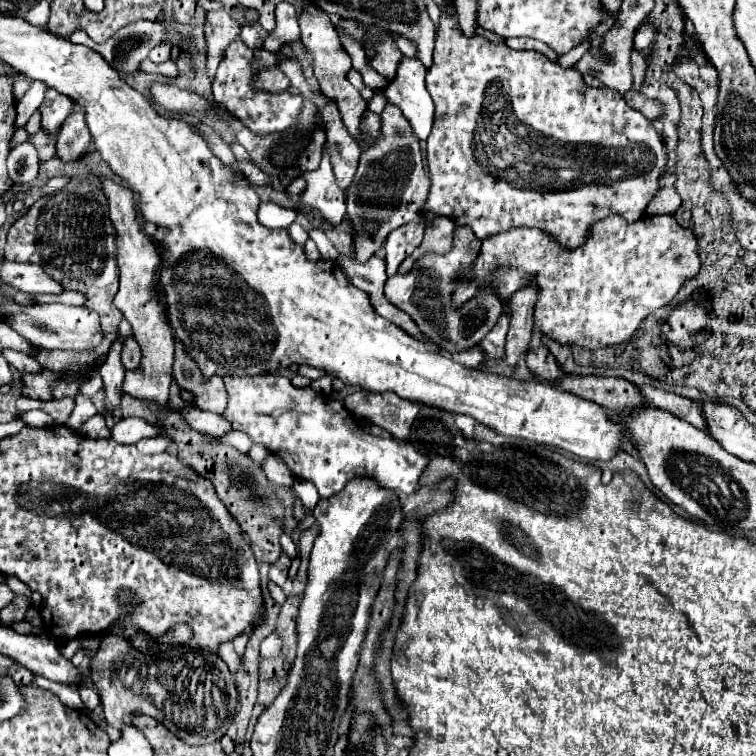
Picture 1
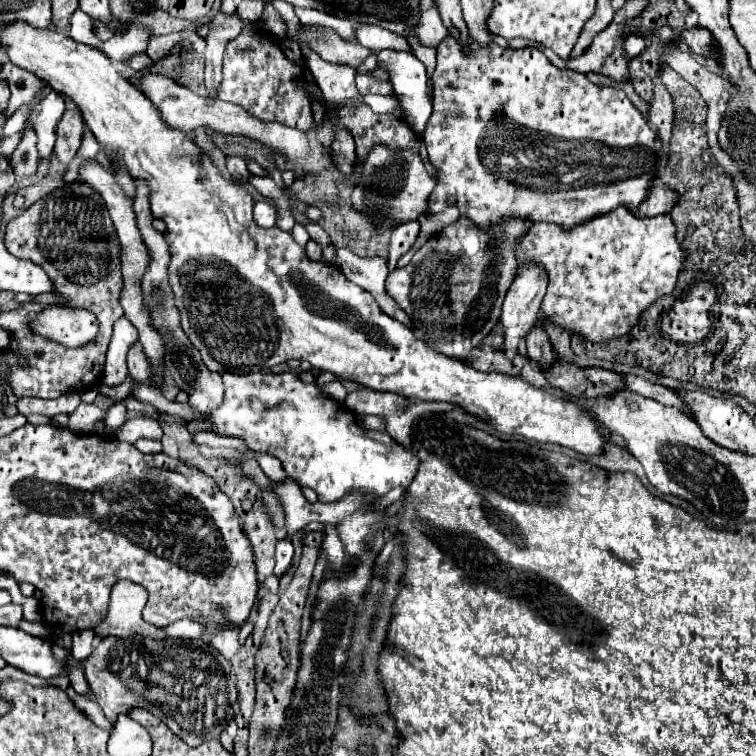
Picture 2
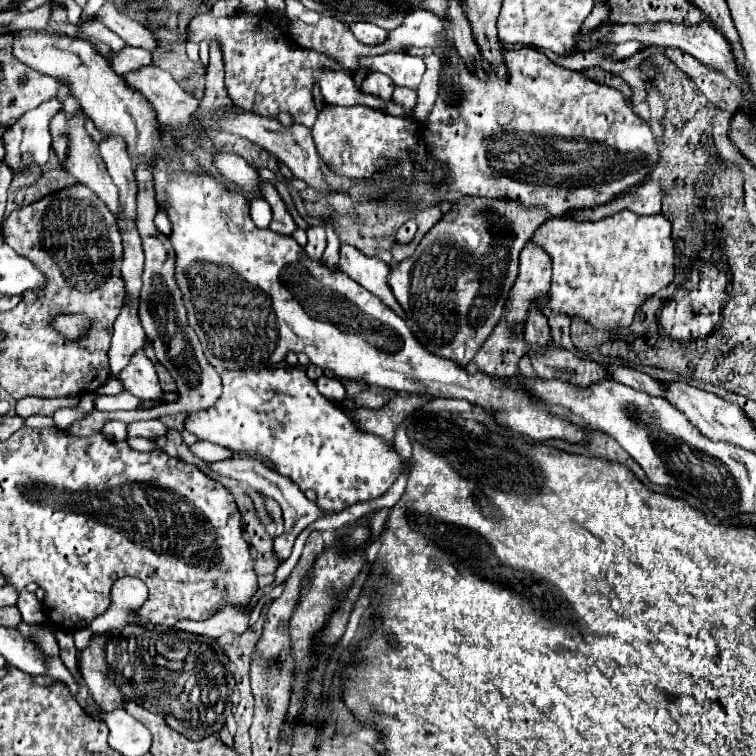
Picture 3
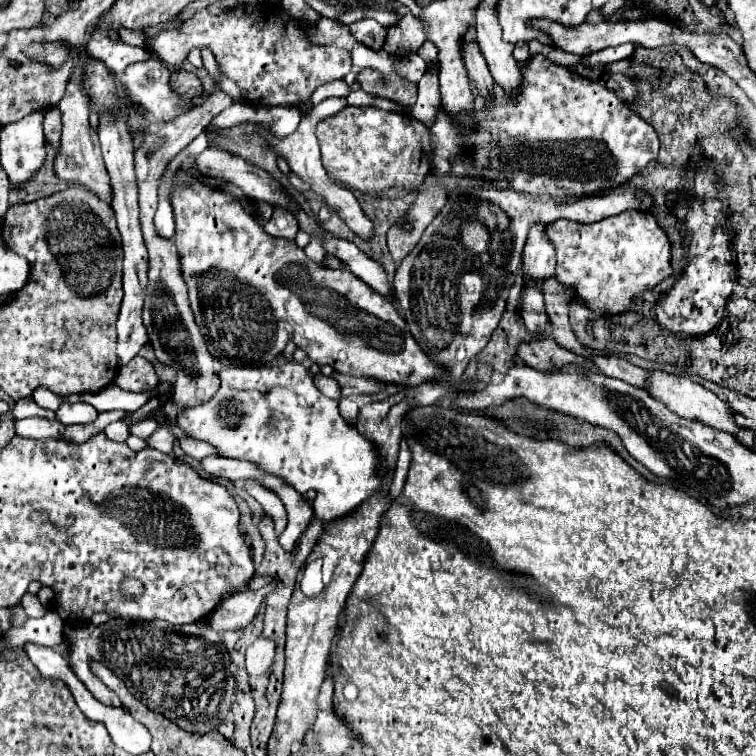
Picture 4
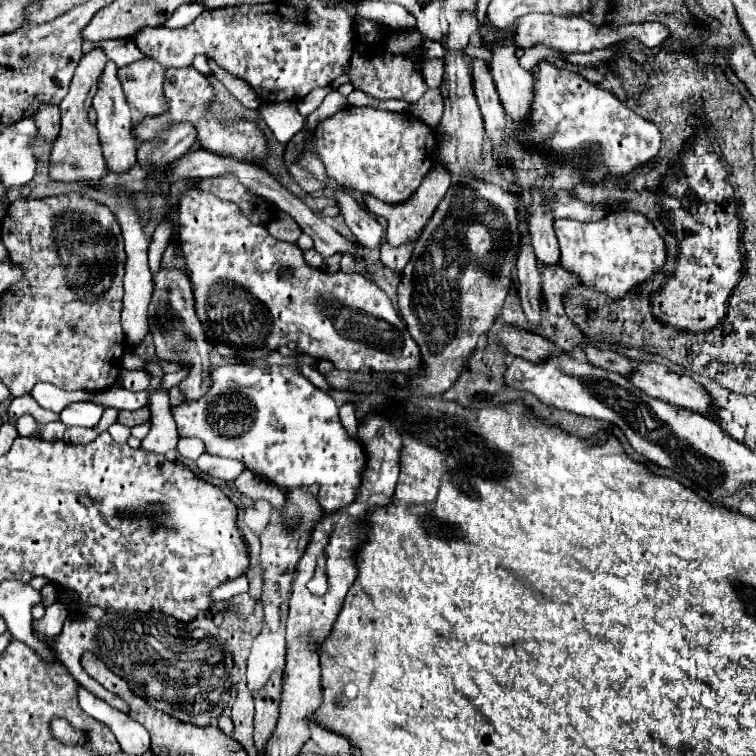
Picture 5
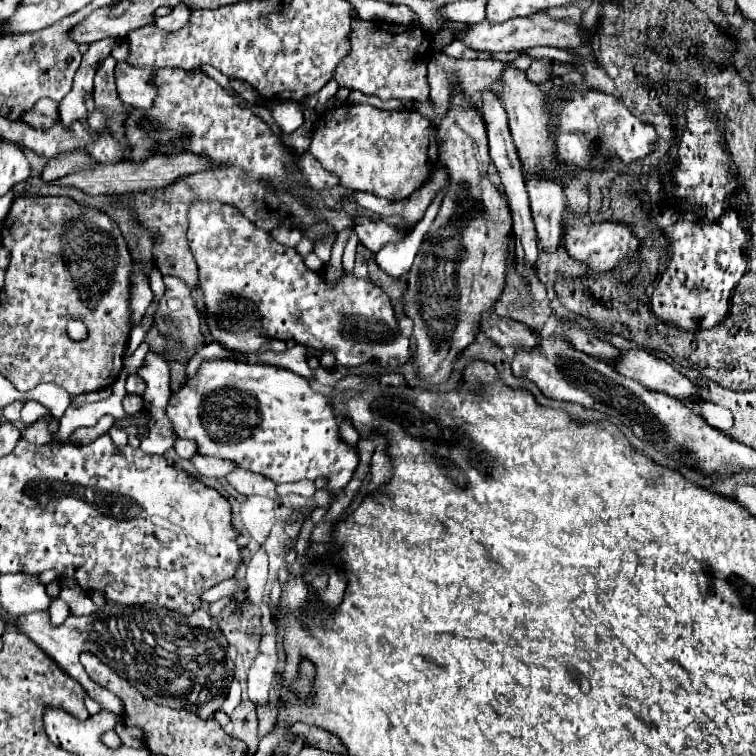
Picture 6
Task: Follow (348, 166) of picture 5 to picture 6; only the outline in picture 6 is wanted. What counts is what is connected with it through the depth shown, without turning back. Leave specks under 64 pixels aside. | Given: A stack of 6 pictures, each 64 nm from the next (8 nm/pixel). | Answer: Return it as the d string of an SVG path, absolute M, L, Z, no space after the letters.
M344 104L320 116L308 152L314 154L324 170L338 176L340 186L364 190L388 200L404 200L418 190L432 172L428 170L428 156L424 156L424 152L428 152L436 135L432 122L414 110L374 112L368 104Z

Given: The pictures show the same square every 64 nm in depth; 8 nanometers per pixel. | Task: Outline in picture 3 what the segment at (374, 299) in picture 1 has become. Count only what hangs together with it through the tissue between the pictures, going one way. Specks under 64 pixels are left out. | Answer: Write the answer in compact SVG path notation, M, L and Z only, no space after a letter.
M340 246L340 270L348 274L354 282L370 290L374 296L378 296L394 314L404 318L404 310L396 302L392 290L388 288L388 272L390 266L384 264L378 258L368 258L362 252L358 252L354 246Z

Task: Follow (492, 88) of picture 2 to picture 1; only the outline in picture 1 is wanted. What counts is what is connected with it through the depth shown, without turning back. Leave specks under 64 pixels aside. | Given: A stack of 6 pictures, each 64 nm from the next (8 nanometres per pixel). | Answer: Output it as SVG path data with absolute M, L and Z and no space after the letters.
M448 4L438 20L438 32L436 32L436 48L434 48L434 62L428 68L426 74L426 90L430 92L434 104L436 104L436 116L432 132L426 140L426 160L428 160L428 172L430 172L430 190L426 196L426 202L422 206L422 214L434 214L434 216L448 216L456 226L468 226L478 240L486 240L490 236L496 236L500 232L512 230L512 228L538 228L554 238L554 242L564 250L576 250L584 244L584 238L592 232L592 226L608 216L622 216L626 222L636 222L642 218L646 206L660 190L660 176L666 168L668 154L662 138L658 136L652 122L642 116L640 112L632 110L624 98L608 88L590 88L584 84L582 74L574 68L562 68L556 62L550 62L540 52L516 52L510 50L506 44L492 44L484 36L464 36L458 30L456 20L456 8Z

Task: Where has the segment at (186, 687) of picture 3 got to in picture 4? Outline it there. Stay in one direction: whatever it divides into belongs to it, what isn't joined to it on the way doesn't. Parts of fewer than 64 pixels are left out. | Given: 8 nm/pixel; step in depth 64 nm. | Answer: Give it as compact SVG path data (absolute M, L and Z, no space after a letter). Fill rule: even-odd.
M118 616L102 626L92 626L90 622L84 626L66 626L66 636L72 642L68 654L72 670L92 696L106 706L120 706L120 700L106 684L100 682L88 664L94 660L110 666L112 640L112 672L116 674L116 668L150 668L142 682L132 686L132 692L144 706L164 714L178 728L190 734L208 734L224 722L230 710L236 680L228 670L230 656L220 634L210 628L198 628L198 624L168 626L168 622L128 622ZM156 630L160 630L162 636L156 636Z

